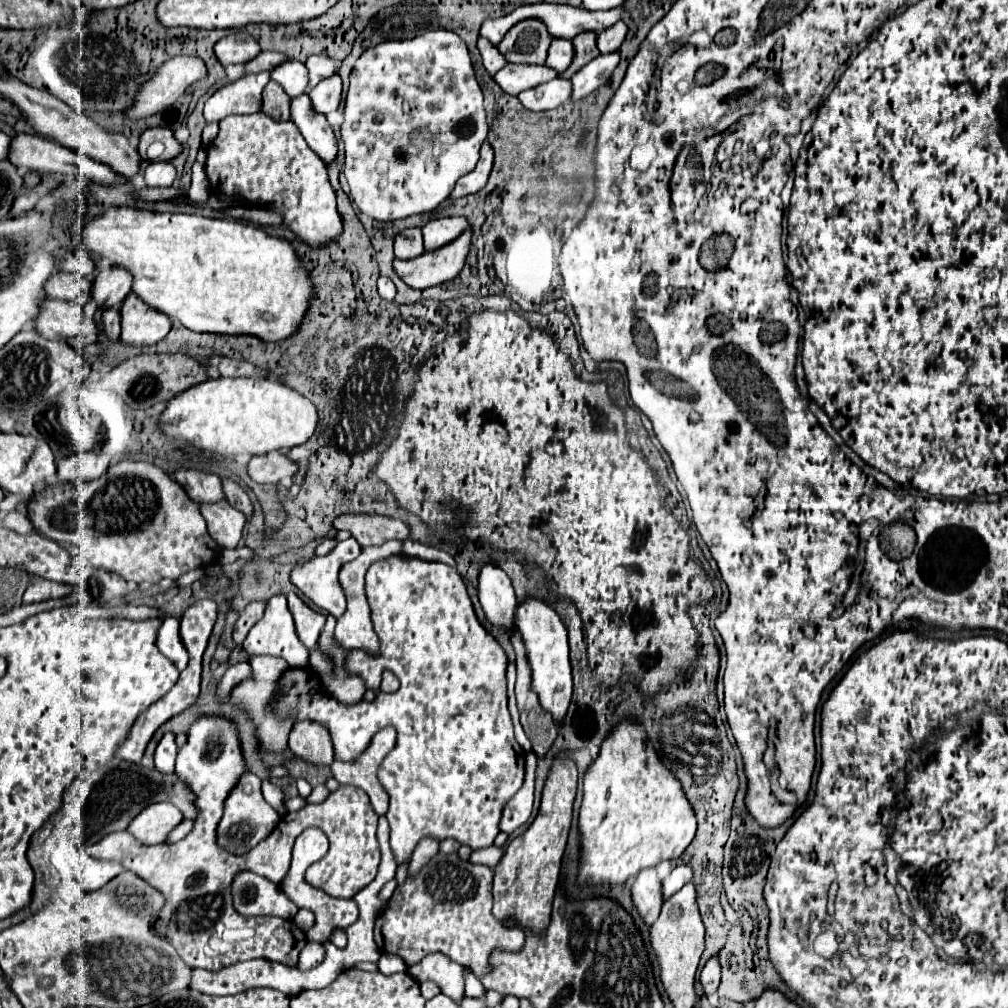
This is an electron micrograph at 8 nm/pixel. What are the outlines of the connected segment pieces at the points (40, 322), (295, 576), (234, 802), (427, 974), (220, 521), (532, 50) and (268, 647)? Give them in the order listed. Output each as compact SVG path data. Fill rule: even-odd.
M44 298L38 318L34 318L34 330L48 340L66 340L82 332L82 306Z
M348 538L348 540L342 540L338 542L326 556L314 556L312 560L308 560L306 564L298 566L292 570L290 578L292 578L292 584L296 584L300 590L304 590L304 594L316 604L316 606L322 606L326 612L330 612L332 616L340 616L344 610L346 610L346 596L344 596L344 590L338 582L338 572L340 568L354 560L356 556L360 554L360 546L356 542L356 538Z
M246 772L246 774L242 774L242 780L238 780L234 790L230 790L230 794L224 802L224 814L218 822L216 842L230 854L250 852L258 842L262 842L274 830L274 826L280 820L278 812L270 804L266 804L266 800L262 798L260 784L262 784L262 780L254 772Z
M429 954L419 963L410 967L408 973L417 982L431 980L440 986L440 990L460 1002L464 996L464 980L462 980L462 966L450 962L444 954Z
M226 500L218 504L204 504L202 514L208 522L210 536L222 546L222 548L236 548L236 544L242 540L246 516L232 508Z
M530 18L512 26L498 44L498 50L506 56L508 62L544 64L550 42L552 38L546 30L546 24Z
M278 594L268 600L262 620L248 632L244 650L252 656L272 654L288 662L288 666L308 666L309 650L298 640L294 620L286 604L286 596Z

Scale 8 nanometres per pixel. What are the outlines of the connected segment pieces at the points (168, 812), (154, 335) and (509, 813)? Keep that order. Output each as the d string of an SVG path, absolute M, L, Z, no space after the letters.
M150 804L130 824L128 832L144 845L164 843L166 834L180 824L182 814L174 804Z
M128 294L122 310L122 342L128 346L154 346L170 332L170 320L152 310L136 294Z
M526 768L528 776L524 780L524 786L518 790L518 794L508 802L508 806L504 808L502 814L502 822L500 822L500 830L512 834L516 828L520 828L522 824L528 822L530 814L532 814L532 804L534 804L534 778L536 778L536 770L534 768Z

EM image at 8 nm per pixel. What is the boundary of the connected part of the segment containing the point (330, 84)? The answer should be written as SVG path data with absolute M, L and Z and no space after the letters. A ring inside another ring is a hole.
M332 74L330 78L324 78L308 94L310 94L310 100L312 100L316 112L330 114L330 112L334 112L338 108L340 94L342 94L342 80L340 80L338 74Z

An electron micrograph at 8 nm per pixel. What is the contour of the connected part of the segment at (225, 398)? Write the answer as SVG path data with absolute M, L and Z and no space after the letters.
M216 378L174 396L162 412L160 432L198 450L220 454L266 454L304 444L316 430L318 414L310 400L272 378Z

